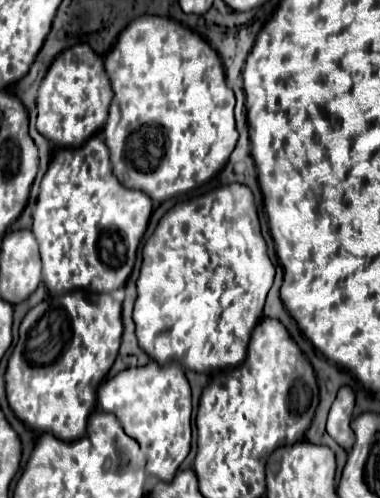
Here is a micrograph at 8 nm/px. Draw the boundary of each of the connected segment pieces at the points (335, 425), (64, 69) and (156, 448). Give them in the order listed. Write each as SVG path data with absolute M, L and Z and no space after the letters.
M341 387L327 419L327 433L345 449L351 451L355 439L351 431L351 419L353 419L353 405L355 405L355 395L351 387Z
M83 45L63 51L49 67L37 97L37 131L59 147L81 147L105 123L113 91L103 69L103 59Z
M151 361L145 367L125 369L99 387L97 403L105 413L113 413L119 419L123 431L139 443L141 451L147 455L147 473L159 477L161 481L171 481L179 465L191 451L192 392L189 381L183 373L183 367L179 363L159 365Z

